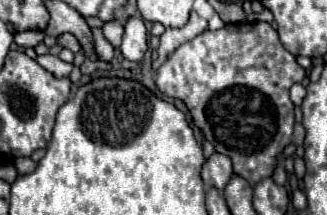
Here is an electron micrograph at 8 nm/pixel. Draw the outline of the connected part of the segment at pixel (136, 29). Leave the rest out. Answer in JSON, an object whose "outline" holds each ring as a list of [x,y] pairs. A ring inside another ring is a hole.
{"outline":[[[128,18],[124,24],[124,36],[120,50],[124,58],[132,62],[140,62],[144,52],[148,50],[148,32],[142,18]]]}

